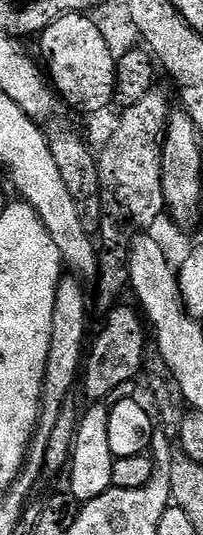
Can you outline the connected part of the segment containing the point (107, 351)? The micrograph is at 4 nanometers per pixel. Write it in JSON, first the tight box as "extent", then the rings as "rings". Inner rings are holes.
{"extent":[82,306,146,402],"rings":[[[117,306],[103,317],[104,325],[97,332],[95,329],[94,335],[87,345],[82,365],[82,388],[84,384],[84,392],[89,396],[89,401],[104,402],[107,395],[110,394],[110,390],[117,389],[124,382],[135,381],[138,377],[137,375],[141,375],[146,359],[146,351],[144,352],[144,328],[146,332],[146,324],[141,313],[135,307],[132,307],[133,309],[124,307]]]}

